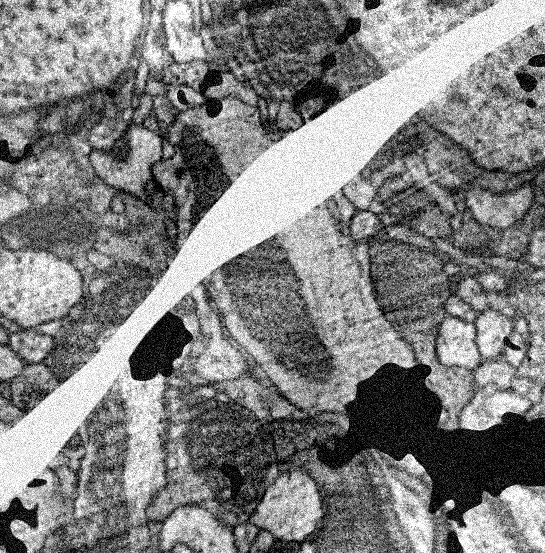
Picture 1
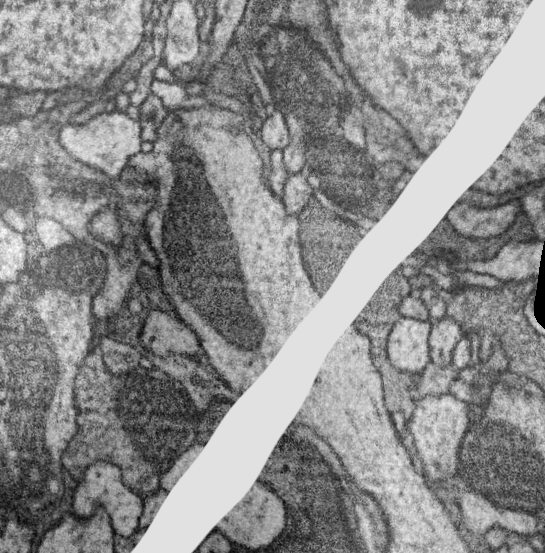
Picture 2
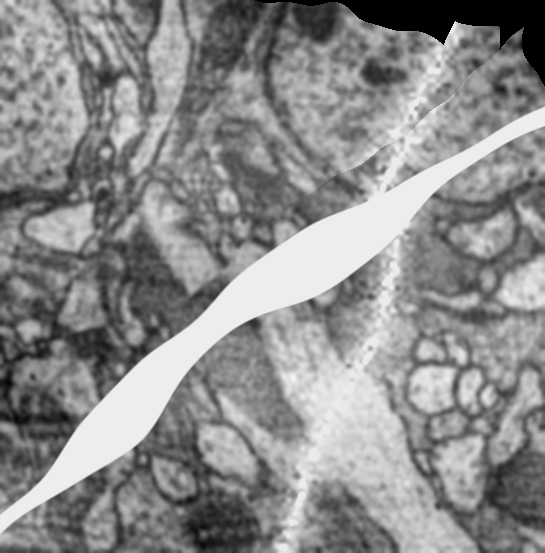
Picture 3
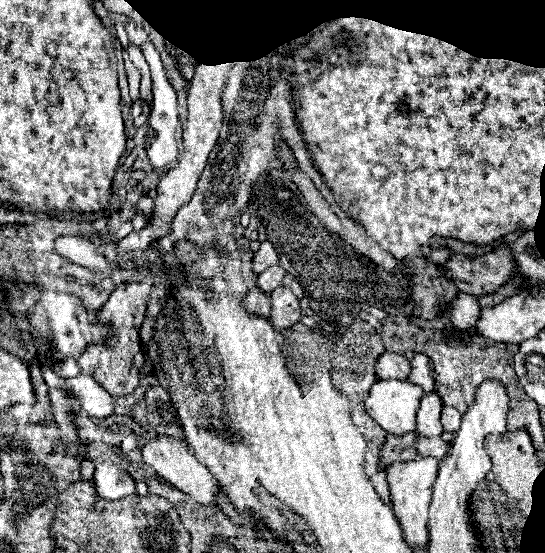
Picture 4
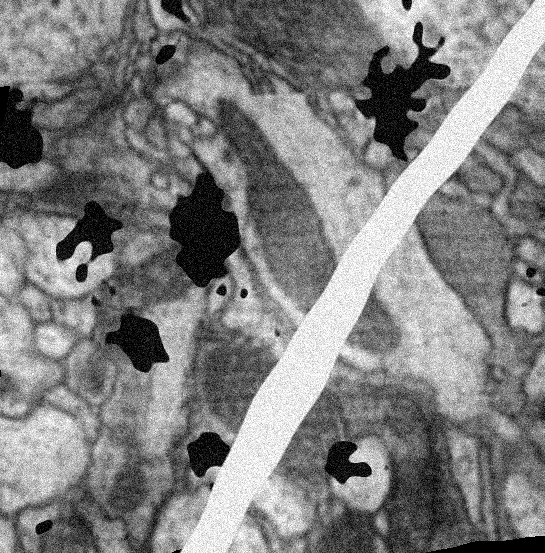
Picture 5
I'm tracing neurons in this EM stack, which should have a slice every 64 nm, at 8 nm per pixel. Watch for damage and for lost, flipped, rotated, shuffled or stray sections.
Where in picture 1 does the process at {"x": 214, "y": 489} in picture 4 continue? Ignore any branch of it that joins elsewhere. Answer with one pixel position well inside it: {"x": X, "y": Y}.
{"x": 222, "y": 363}

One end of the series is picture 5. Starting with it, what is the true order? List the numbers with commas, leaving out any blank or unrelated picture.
5, 1, 2, 3, 4

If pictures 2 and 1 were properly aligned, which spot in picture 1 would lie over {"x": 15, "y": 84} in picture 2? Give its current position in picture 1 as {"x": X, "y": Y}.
{"x": 30, "y": 104}

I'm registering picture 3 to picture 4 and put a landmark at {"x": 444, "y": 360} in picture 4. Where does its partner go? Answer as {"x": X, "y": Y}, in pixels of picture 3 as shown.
{"x": 477, "y": 339}

